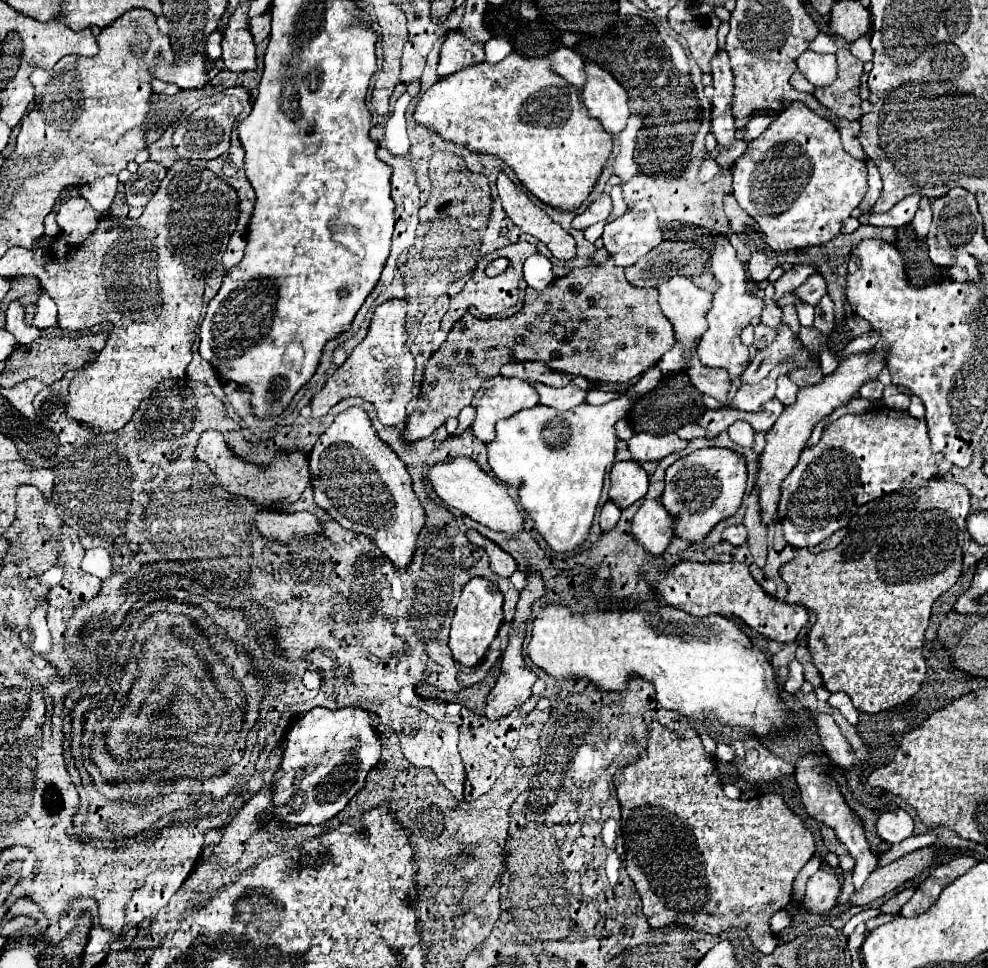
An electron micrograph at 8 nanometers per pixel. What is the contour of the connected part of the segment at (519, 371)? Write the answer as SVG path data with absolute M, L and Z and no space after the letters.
M524 361L524 363L508 363L502 365L500 375L504 377L518 377L524 379L528 383L544 383L544 385L552 385L552 387L564 387L564 385L576 385L580 389L588 389L590 381L586 381L584 377L568 377L564 373L556 373L552 369L548 369L544 363L540 361Z

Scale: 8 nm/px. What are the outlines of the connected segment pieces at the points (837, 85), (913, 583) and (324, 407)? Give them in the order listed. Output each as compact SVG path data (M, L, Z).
M838 49L838 77L828 87L816 87L816 99L842 119L860 119L860 75L864 65L848 49Z
M932 479L932 481L928 481L928 485L922 485L922 487L904 487L900 491L902 493L894 491L890 495L884 495L884 497L880 497L876 501L870 501L870 503L862 505L858 509L858 513L848 523L848 535L846 535L846 539L842 539L842 543L838 547L834 547L832 551L810 553L808 549L798 549L796 557L780 567L780 577L788 585L788 595L784 597L784 601L792 603L792 605L802 605L804 609L808 609L810 613L816 615L816 621L812 623L812 627L808 631L808 645L806 647L808 647L808 651L812 655L812 663L818 667L818 671L822 675L824 687L830 693L836 693L836 691L848 693L850 699L852 699L852 703L854 703L854 707L858 711L864 711L864 713L874 714L889 710L907 702L920 690L928 669L926 661L924 661L922 648L924 645L924 634L926 627L928 627L928 619L930 619L932 603L944 591L948 591L958 581L958 577L962 573L962 545L964 545L966 517L970 513L970 493L968 493L968 489L964 485L960 485L960 483L952 483L952 481L944 481L944 479Z
M388 299L376 307L368 337L354 349L344 365L338 367L338 373L316 393L310 403L312 415L322 417L346 397L360 397L376 407L378 421L382 425L402 425L406 421L406 409L412 401L412 375L414 375L414 357L406 345L406 303L402 299Z

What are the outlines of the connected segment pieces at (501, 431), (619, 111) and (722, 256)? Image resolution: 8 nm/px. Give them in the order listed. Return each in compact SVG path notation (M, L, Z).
M654 365L626 395L600 407L582 403L568 411L558 411L536 405L496 423L496 437L486 445L490 469L500 481L518 489L522 507L550 549L572 551L588 537L606 467L614 463L618 443L614 425L628 415L638 393L652 391L660 379L662 375Z
M586 63L586 85L582 89L582 101L588 113L600 119L602 127L616 135L626 127L630 109L626 89L596 63Z
M712 233L714 235L714 253L712 253L712 273L714 277L722 283L722 287L714 293L712 309L708 311L708 329L702 335L698 343L698 355L702 365L706 367L722 367L730 373L730 381L740 377L750 363L748 347L742 345L740 333L754 317L760 315L764 308L764 301L750 295L746 289L746 271L744 263L738 259L736 249L730 245L728 237L722 233Z

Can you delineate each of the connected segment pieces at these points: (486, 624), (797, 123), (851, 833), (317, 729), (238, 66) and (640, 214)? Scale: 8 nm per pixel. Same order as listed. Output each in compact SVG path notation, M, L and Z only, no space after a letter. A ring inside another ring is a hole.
M474 577L472 581L468 581L468 585L462 589L456 613L452 617L452 631L450 631L450 649L452 655L458 663L466 665L466 667L474 667L484 659L484 653L488 651L490 643L494 641L504 613L502 613L502 593L500 589L496 589L488 579L482 577Z
M792 103L758 139L750 141L744 155L736 159L732 169L732 195L736 193L738 205L758 223L760 231L766 235L766 243L774 251L790 251L834 239L840 233L842 223L864 199L864 193L868 191L866 177L866 163L842 149L838 129L824 117L812 113L804 103Z
M808 753L802 755L798 765L796 765L796 783L806 807L806 813L810 817L814 817L816 821L832 827L836 831L838 841L842 841L842 845L846 845L846 849L850 851L850 855L856 859L854 873L852 875L853 884L856 890L860 889L860 885L868 879L870 873L876 869L877 857L872 855L868 839L866 839L866 829L862 819L846 805L834 777L830 775L830 761L826 757L820 757L816 753Z
M316 707L308 711L286 735L284 751L282 751L282 763L280 771L282 777L274 781L272 789L272 813L270 819L278 821L284 829L294 829L300 825L320 825L334 815L338 815L348 801L356 795L358 789L362 789L364 779L368 771L380 761L380 737L370 727L370 715L364 709L358 707L344 707L344 709L324 709Z
M238 5L230 17L230 25L222 41L222 61L226 63L226 69L234 73L256 69L256 45L252 41L252 35L248 35L250 31L246 13L248 9L244 5Z
M640 201L634 211L604 227L602 241L614 265L628 267L658 247L664 241L664 233L658 225L654 207L648 201Z

